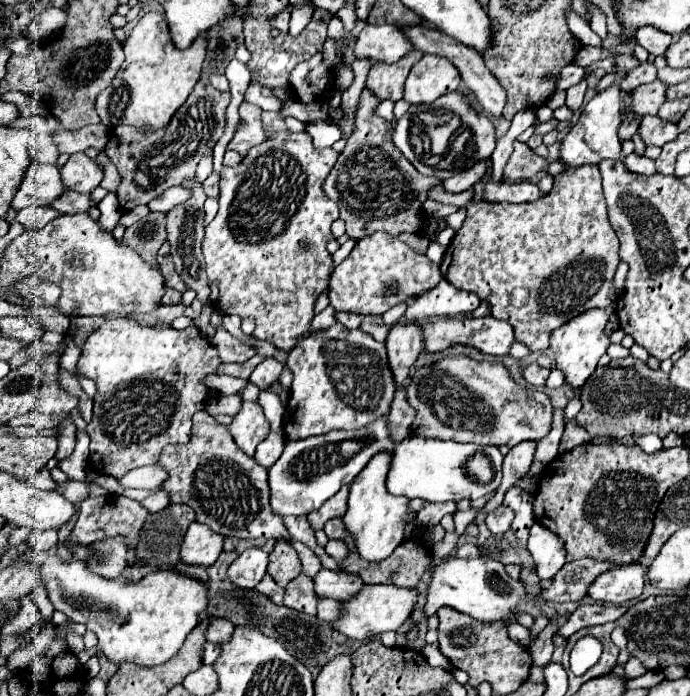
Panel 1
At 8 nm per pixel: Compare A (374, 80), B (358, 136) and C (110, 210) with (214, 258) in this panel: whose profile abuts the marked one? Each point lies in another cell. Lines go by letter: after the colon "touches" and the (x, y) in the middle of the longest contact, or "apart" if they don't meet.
A: apart
B: touches (326, 193)
C: apart

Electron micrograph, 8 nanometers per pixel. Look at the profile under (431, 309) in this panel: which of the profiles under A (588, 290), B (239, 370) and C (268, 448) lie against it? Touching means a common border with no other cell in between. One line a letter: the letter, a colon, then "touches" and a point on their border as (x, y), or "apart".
A: touches (461, 289)
B: apart
C: apart

